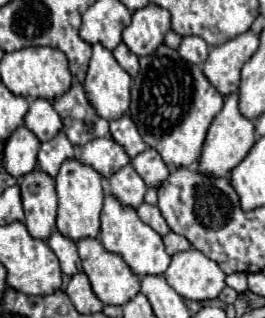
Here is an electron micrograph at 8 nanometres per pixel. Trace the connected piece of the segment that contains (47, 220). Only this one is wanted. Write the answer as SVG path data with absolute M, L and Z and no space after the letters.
M34 169L32 173L28 173L20 179L20 191L22 191L22 203L24 203L28 233L34 239L42 239L42 241L46 241L52 235L52 231L56 229L56 209L58 209L58 205L56 205L56 187L52 185L52 181L54 179L40 169Z

